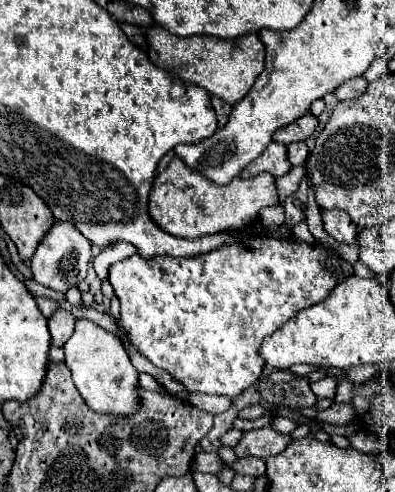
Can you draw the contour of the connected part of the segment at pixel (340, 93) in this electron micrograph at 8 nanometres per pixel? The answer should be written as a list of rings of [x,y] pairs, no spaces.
[[[360,76],[360,78],[352,78],[352,80],[344,82],[334,94],[336,94],[338,100],[348,100],[348,98],[356,98],[356,96],[364,94],[366,86],[368,86],[368,82]]]

